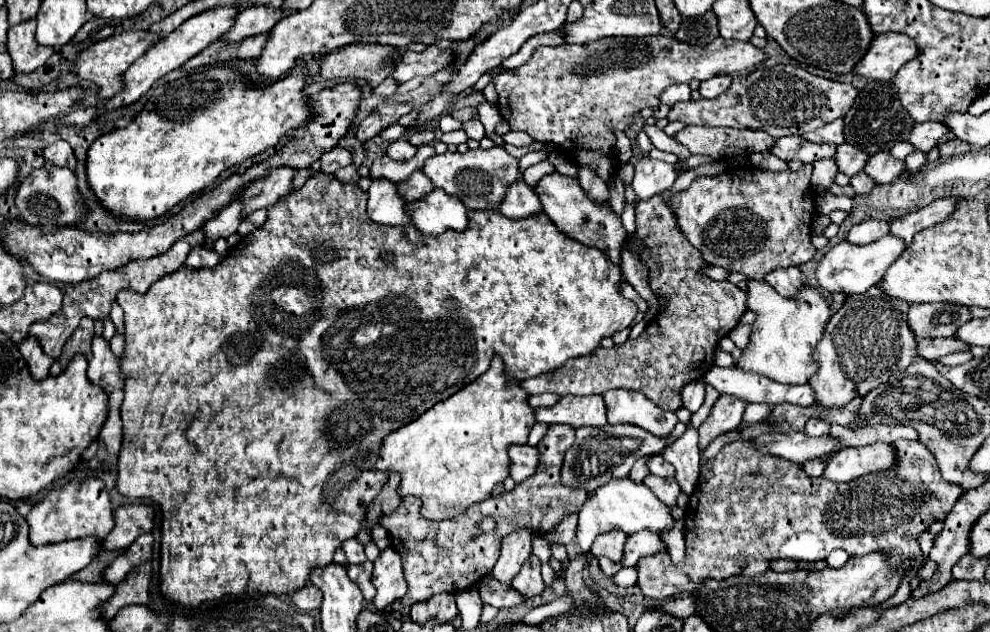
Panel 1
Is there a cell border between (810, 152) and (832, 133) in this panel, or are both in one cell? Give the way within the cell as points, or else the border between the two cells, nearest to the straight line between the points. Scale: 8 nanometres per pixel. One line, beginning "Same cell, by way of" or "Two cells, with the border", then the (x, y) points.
Two cells, with the border (803, 136), (803, 138), (806, 139), (806, 141), (812, 143), (827, 143), (830, 145), (837, 146)

